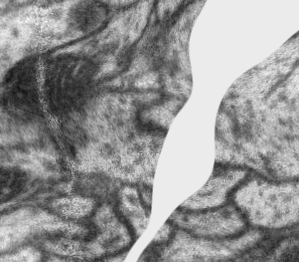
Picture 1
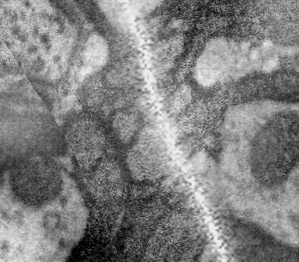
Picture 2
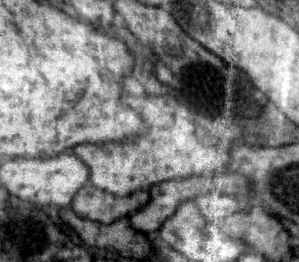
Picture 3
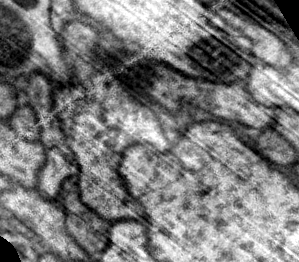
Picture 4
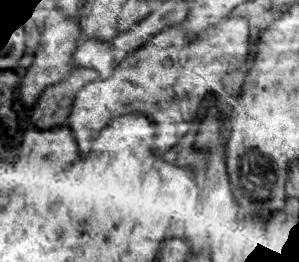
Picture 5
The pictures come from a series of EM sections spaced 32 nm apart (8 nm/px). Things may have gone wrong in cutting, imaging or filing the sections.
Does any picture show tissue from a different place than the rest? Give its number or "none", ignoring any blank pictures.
2

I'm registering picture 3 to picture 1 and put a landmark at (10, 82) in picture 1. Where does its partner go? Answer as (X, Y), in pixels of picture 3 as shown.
(257, 93)

